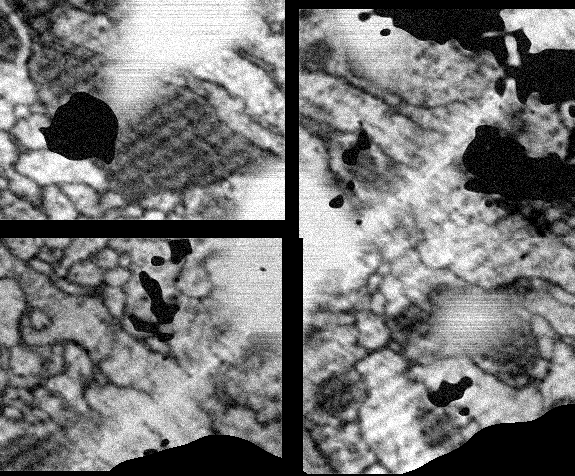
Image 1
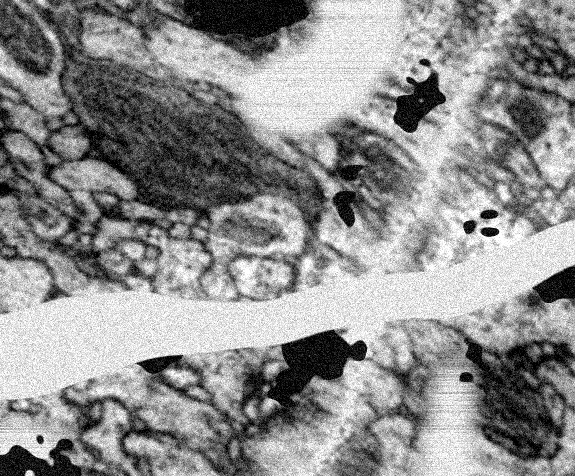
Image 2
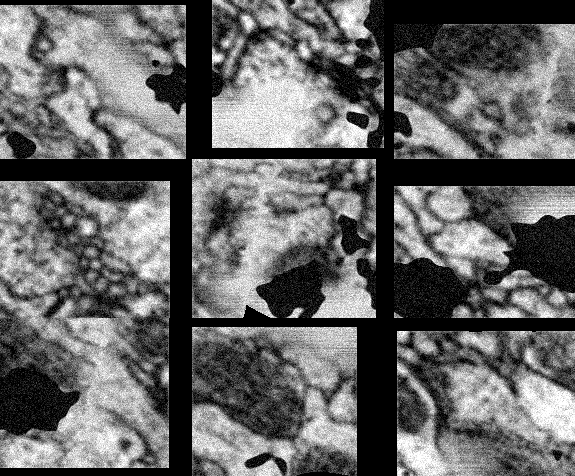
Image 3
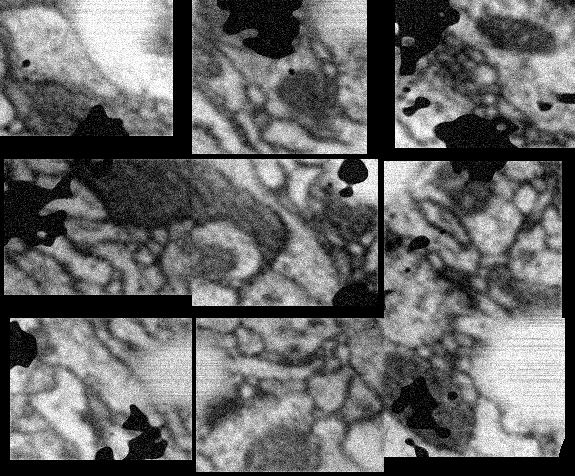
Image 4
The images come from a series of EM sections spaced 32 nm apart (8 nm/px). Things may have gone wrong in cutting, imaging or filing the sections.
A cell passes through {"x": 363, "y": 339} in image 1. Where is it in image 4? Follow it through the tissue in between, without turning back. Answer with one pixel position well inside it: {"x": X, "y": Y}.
{"x": 330, "y": 392}

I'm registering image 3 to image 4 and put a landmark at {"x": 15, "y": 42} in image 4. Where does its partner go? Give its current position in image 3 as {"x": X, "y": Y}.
{"x": 445, "y": 395}

